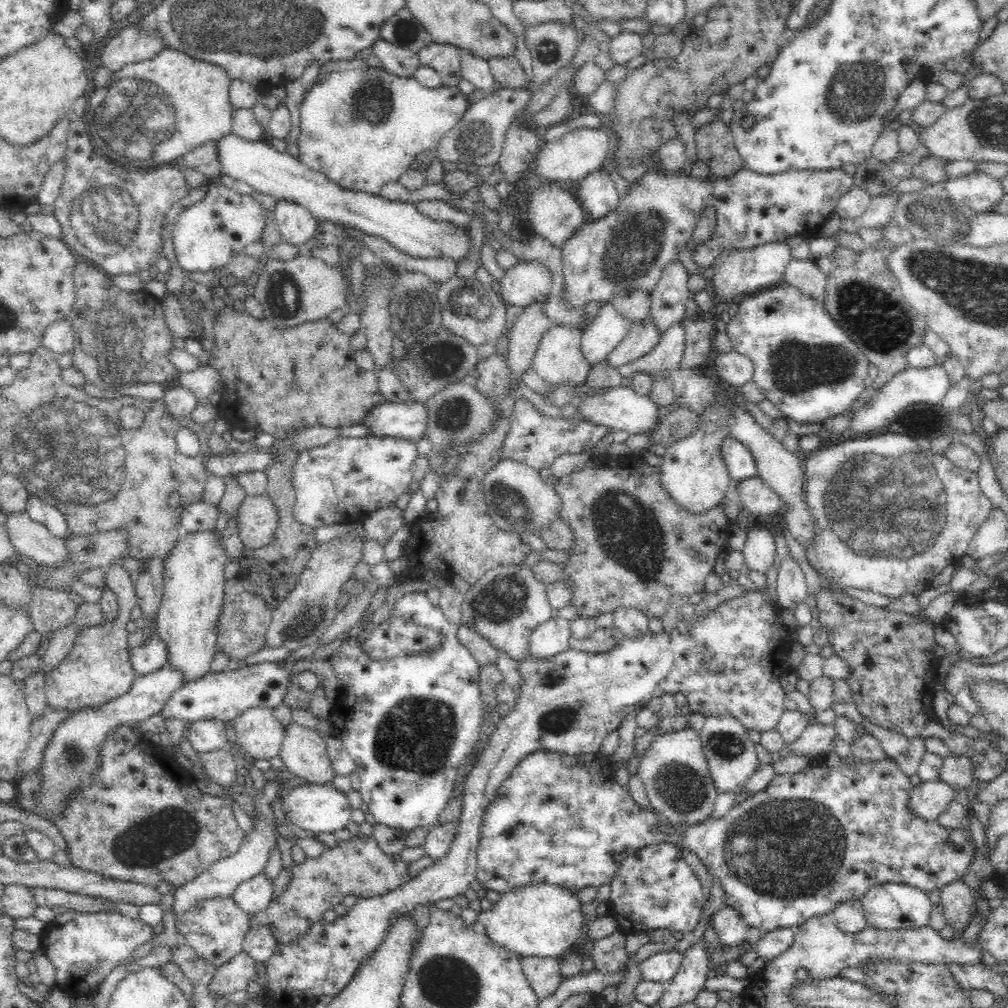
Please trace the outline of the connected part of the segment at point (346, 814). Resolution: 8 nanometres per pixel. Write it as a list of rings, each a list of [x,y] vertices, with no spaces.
[[[332,781],[323,783],[306,783],[296,785],[290,794],[286,794],[283,800],[283,808],[286,816],[300,828],[312,830],[317,835],[319,832],[334,832],[341,828],[346,828],[350,822],[353,810],[350,799],[346,793],[340,791]]]

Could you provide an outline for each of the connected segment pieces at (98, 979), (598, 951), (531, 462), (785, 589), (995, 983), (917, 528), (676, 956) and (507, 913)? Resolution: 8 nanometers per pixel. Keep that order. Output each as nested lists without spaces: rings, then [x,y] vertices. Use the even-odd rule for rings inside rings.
[[[117,911],[84,913],[64,924],[54,920],[39,935],[39,949],[50,959],[55,970],[54,987],[70,998],[94,995],[108,974],[132,958],[136,948],[142,948],[154,938],[152,927],[140,917],[134,919]]]
[[[618,931],[593,943],[592,954],[580,955],[583,960],[593,958],[595,968],[608,973],[624,969],[629,959],[625,951],[625,936]]]
[[[518,398],[512,414],[510,414],[510,430],[506,434],[502,458],[524,463],[526,466],[540,471],[554,464],[554,460],[558,456],[591,449],[596,446],[602,436],[613,432],[610,428],[598,426],[592,422],[568,419],[568,421],[552,419],[535,409],[530,402]]]
[[[792,555],[781,562],[776,572],[776,591],[781,608],[794,609],[800,602],[809,601],[804,572]]]
[[[956,961],[947,964],[954,973],[956,981],[968,988],[987,988],[996,997],[1004,996],[1007,986],[1002,981],[1002,976],[994,967],[980,961],[974,964],[958,963]]]
[[[880,434],[872,438],[856,438],[856,440],[844,440],[844,442],[826,442],[820,448],[804,454],[803,473],[805,478],[804,495],[808,514],[813,518],[813,531],[811,541],[804,549],[804,556],[808,564],[816,571],[822,580],[822,588],[832,593],[844,593],[848,590],[870,591],[882,594],[886,598],[896,599],[904,594],[914,594],[916,597],[921,592],[931,587],[931,582],[950,564],[957,565],[966,555],[970,539],[975,535],[978,527],[987,519],[990,511],[995,506],[986,497],[980,483],[978,483],[977,471],[964,470],[954,466],[942,454],[934,454],[926,448],[918,448],[912,438],[900,436],[900,434]]]
[[[673,950],[659,951],[641,963],[641,978],[665,984],[678,972],[680,963],[680,953]]]
[[[544,883],[528,884],[528,886],[520,886],[504,892],[489,910],[478,913],[477,920],[484,925],[485,935],[492,942],[499,944],[502,948],[507,948],[521,958],[526,958],[526,956],[558,957],[566,952],[579,936],[583,936],[587,921],[580,912],[581,905],[574,892],[570,892],[561,886]]]

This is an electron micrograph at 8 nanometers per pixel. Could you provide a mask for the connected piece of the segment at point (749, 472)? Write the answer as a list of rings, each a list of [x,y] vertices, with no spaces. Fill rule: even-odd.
[[[734,437],[726,438],[720,446],[732,481],[742,481],[758,475],[756,459],[746,444]]]

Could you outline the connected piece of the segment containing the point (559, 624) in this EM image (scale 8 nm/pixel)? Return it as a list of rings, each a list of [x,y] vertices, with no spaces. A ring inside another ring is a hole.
[[[561,617],[550,618],[532,632],[528,654],[537,658],[552,658],[569,648],[570,638],[570,621]]]

